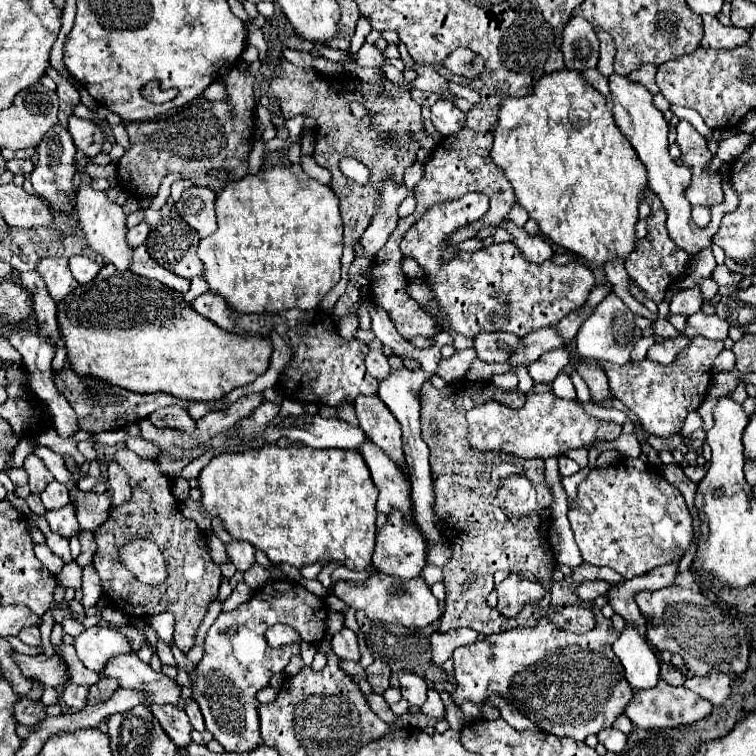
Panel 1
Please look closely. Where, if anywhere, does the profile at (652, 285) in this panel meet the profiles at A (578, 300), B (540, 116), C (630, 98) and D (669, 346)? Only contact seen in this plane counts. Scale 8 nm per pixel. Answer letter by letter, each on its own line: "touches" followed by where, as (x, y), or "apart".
A: apart
B: touches (632, 251)
C: touches (668, 231)
D: apart

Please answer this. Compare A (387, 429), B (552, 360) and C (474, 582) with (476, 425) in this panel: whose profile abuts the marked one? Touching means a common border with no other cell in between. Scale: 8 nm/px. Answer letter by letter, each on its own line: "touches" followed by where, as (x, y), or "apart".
A: apart
B: touches (543, 382)
C: touches (494, 449)

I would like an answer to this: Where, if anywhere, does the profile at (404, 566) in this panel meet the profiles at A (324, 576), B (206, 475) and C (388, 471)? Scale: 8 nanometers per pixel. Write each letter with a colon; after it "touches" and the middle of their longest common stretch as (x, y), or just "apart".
A: apart
B: touches (374, 547)
C: touches (400, 510)

